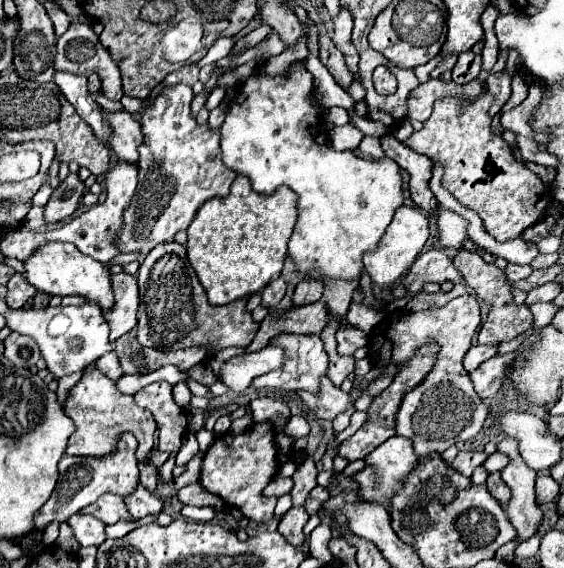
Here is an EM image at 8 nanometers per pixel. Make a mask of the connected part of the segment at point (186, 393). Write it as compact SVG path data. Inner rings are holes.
M180 382L180 384L174 386L174 400L176 400L176 404L182 406L182 408L186 408L186 406L190 404L192 392L190 392L190 388L188 388L184 382Z

